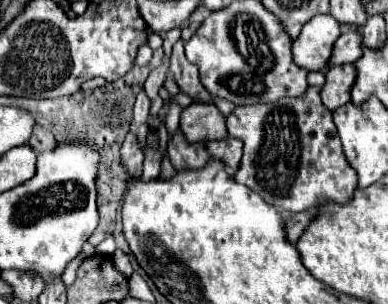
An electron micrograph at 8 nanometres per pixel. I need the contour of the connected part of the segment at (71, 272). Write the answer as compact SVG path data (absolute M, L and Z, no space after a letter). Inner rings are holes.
M81 252L66 267L65 273L63 273L63 285L65 285L65 287L69 287L69 285L71 285L71 283L75 281L78 267L81 264L81 261L83 261L83 259L86 259L87 257L89 257L89 255L86 255L83 252Z

